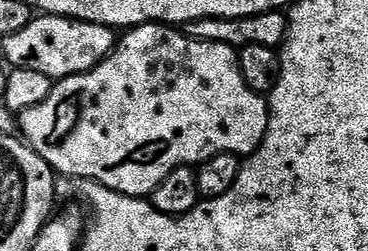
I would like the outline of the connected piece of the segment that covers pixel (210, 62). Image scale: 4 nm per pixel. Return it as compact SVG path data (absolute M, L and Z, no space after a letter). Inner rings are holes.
M168 24L137 26L125 34L128 35L125 38L123 35L117 41L115 50L90 72L59 79L53 85L50 96L42 100L42 104L34 104L34 108L23 110L18 116L18 130L23 141L27 142L34 152L38 152L38 156L42 156L42 160L46 160L46 164L50 164L57 175L64 177L65 174L68 178L76 178L75 180L97 182L99 186L105 186L119 194L147 199L152 190L158 188L158 184L162 184L162 180L166 180L170 172L174 172L174 168L179 166L195 168L219 154L247 156L260 147L268 127L268 100L265 95L254 93L246 84L240 71L240 55L237 47L217 42L199 42Z

